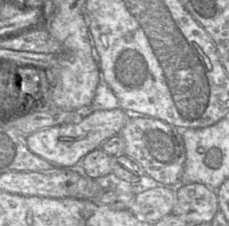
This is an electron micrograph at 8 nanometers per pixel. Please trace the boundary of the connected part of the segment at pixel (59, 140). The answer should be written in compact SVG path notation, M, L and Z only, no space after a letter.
M121 108L84 113L84 117L79 123L53 126L28 135L27 146L30 151L49 161L54 167L71 168L86 154L100 148L105 140L119 134L130 119L130 115Z

